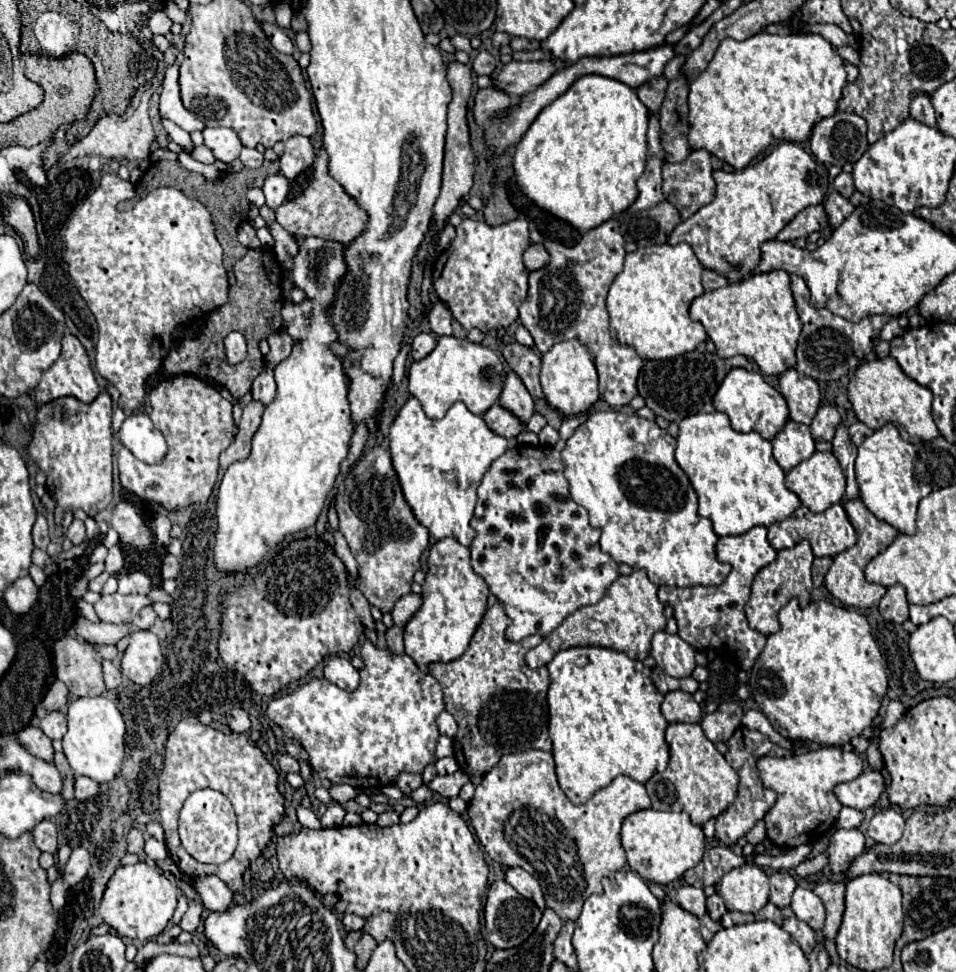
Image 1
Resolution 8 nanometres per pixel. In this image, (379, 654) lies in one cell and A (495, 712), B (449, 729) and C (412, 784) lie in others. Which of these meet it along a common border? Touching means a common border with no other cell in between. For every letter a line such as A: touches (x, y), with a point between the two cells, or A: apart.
A: touches (440, 687)
B: touches (436, 721)
C: touches (409, 772)

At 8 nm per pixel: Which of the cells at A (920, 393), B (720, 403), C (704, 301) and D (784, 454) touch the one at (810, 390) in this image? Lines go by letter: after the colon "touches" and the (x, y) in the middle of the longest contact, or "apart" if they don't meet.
A: apart
B: touches (784, 399)
C: touches (785, 371)
D: touches (799, 422)

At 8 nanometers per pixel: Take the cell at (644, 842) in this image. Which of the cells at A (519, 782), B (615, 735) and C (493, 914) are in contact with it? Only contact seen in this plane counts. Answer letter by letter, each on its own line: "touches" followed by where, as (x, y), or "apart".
A: touches (620, 830)
B: apart
C: apart

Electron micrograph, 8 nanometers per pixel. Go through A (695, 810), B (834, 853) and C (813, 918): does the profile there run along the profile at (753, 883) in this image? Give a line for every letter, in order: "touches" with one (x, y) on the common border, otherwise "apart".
A: apart
B: apart
C: apart

